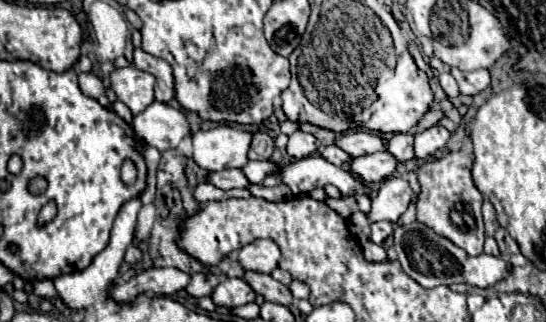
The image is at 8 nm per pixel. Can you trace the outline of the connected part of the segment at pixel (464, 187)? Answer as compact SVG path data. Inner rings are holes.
M461 151L447 153L441 159L431 163L423 163L417 169L421 193L417 201L417 221L431 227L437 235L447 237L457 247L467 251L469 255L483 253L483 217L481 217L481 203L483 195L475 187L471 179L471 165L473 159Z

